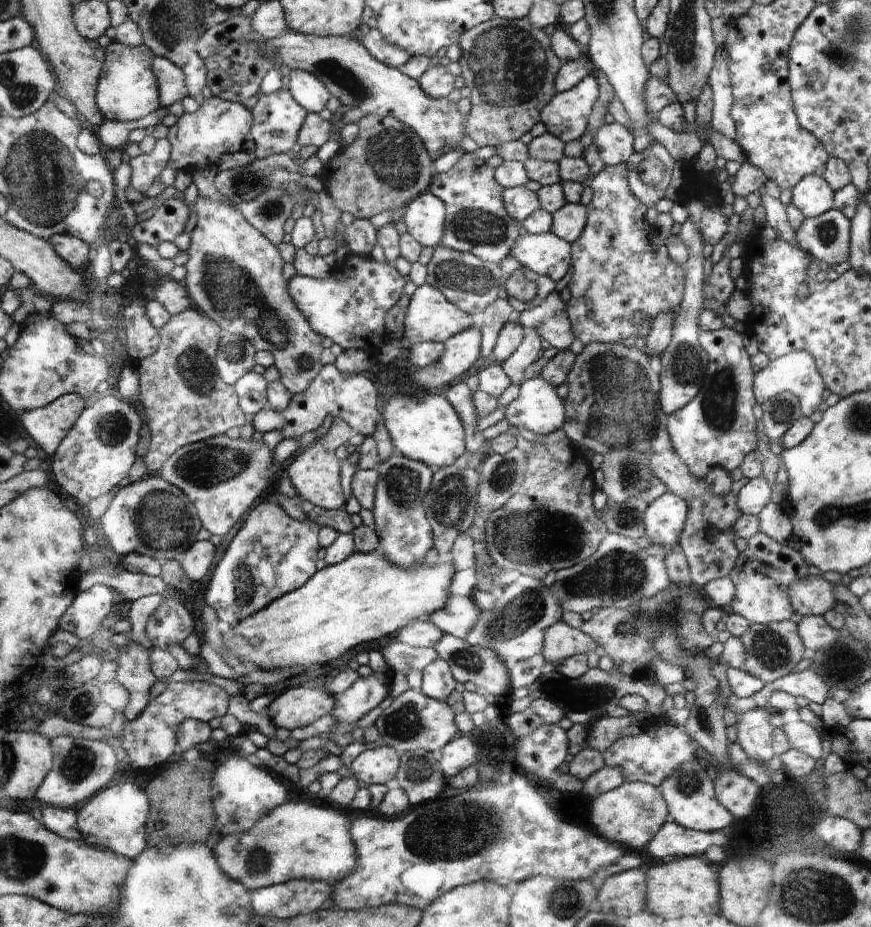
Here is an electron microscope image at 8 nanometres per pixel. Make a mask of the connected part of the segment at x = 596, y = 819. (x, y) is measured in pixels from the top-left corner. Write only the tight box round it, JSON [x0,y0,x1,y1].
[589,781,670,852]

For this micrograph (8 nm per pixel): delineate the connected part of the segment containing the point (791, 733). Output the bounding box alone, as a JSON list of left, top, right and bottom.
[782,721,822,761]

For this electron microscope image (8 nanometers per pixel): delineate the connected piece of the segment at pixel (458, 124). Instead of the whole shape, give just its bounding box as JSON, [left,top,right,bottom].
[266,27,464,160]

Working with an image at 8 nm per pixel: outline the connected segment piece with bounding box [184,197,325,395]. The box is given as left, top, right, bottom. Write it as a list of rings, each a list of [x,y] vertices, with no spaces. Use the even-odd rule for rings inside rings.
[[[200,197],[195,212],[199,221],[191,233],[192,242],[188,249],[190,258],[186,265],[188,274],[184,280],[195,306],[216,319],[225,332],[230,331],[246,338],[256,352],[270,352],[274,356],[275,367],[280,372],[279,381],[287,387],[291,395],[303,393],[323,370],[320,360],[325,349],[322,344],[323,336],[315,331],[303,311],[292,302],[289,290],[286,290],[290,287],[282,274],[285,262],[280,258],[278,247],[261,231],[256,230],[238,207],[230,203]]]

